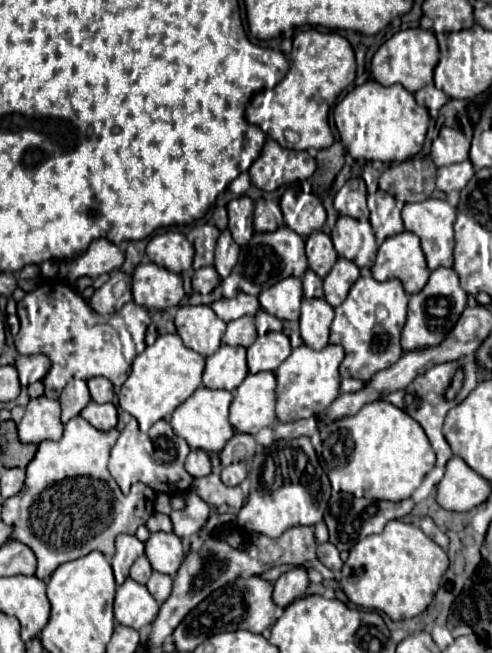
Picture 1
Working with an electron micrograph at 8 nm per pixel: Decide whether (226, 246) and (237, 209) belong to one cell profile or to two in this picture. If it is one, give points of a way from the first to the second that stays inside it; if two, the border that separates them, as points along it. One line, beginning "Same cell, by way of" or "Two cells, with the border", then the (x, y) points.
Two cells, with the border (227, 229), (230, 231), (230, 234), (232, 235), (234, 242), (236, 242), (236, 244), (239, 244), (241, 247)

